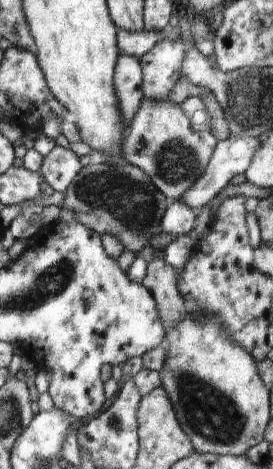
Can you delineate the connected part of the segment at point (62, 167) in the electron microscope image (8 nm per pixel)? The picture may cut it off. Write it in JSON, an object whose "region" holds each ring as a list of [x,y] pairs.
{"region":[[[56,145],[48,155],[43,157],[43,164],[39,171],[45,185],[48,185],[48,191],[62,196],[82,171],[82,165],[79,157],[71,149]]]}

